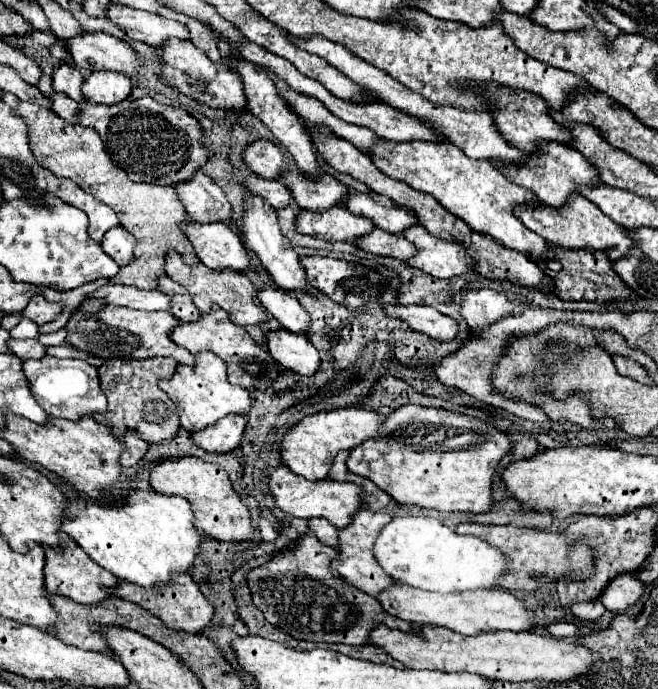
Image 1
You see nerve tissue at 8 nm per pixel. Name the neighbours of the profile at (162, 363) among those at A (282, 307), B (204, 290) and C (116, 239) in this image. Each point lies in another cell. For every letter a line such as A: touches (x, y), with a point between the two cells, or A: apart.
A: apart
B: apart
C: apart

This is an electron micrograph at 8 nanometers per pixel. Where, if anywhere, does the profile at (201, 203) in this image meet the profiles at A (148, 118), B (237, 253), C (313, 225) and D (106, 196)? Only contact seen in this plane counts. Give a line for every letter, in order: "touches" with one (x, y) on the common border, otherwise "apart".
A: touches (188, 179)
B: touches (208, 222)
C: apart
D: touches (180, 202)

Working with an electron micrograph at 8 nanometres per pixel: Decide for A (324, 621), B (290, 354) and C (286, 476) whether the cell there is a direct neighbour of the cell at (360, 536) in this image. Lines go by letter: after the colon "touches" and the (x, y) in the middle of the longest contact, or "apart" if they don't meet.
A: touches (345, 580)
B: apart
C: touches (350, 518)

